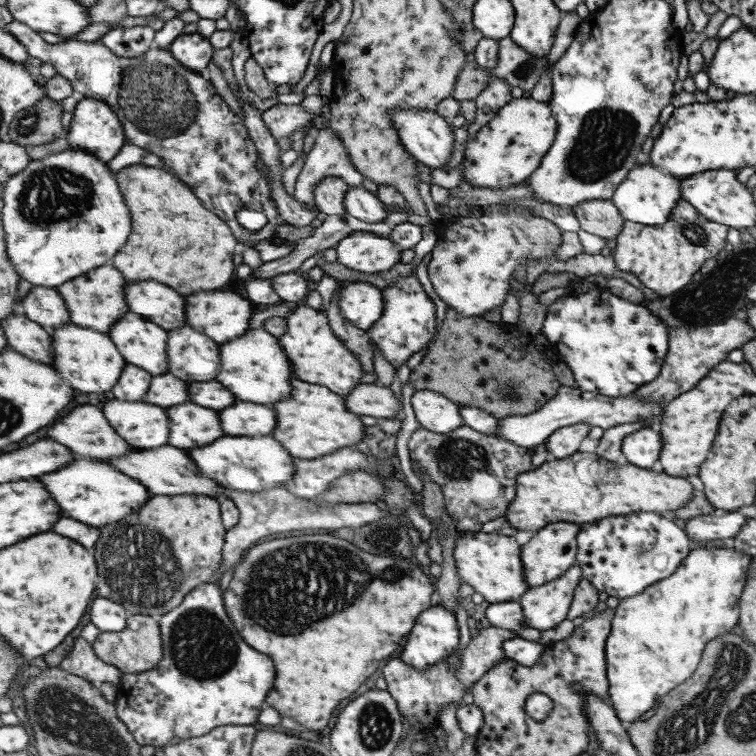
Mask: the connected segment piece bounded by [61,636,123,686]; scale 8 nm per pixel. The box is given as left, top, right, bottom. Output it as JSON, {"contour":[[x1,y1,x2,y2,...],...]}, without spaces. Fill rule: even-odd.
{"contour":[[82,636,78,637,72,651,61,661,61,668,94,684,111,682,119,686,123,676,115,666,101,660,94,646]]}

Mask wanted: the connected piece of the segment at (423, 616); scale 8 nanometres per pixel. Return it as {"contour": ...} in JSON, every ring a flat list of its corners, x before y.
{"contour":[[438,604,425,609,419,615,413,630,409,633,408,641,398,655,401,660,411,664,413,669,427,671,433,667,433,664,447,658,459,646,461,635,455,613]]}

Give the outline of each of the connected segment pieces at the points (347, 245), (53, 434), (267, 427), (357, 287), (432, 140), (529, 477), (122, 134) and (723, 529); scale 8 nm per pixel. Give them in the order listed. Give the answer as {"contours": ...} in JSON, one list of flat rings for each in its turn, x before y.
{"contours":[[[355,231,337,244,337,260,357,272,385,272,401,262,402,249,390,237]],[[85,404,75,408,69,416,61,418,57,424,53,424,53,428,47,430,47,438,53,438,65,446,69,446,75,454,81,454,83,458,90,460,117,460,123,456,129,456,129,452,137,452,137,448,129,444,113,426,109,424,109,420,105,418,103,410,93,406,93,404]],[[238,401,219,412,229,436,272,436,280,427,279,414,269,405]],[[348,281,340,290,340,307,359,328,370,328,384,315,384,292,377,285,365,281]],[[400,109,392,112,392,124,400,132,401,140,413,156,431,168,442,169,455,152,455,134,450,120,429,109]],[[576,452,563,459,548,459,541,466,521,473,517,498,510,504,506,522,517,531,536,533,548,525,569,522,583,526,605,516,625,516,632,512,668,515,692,497,693,485,686,477,669,476,637,466,607,462,597,454]],[[84,96,78,98,65,137,69,141,71,148,80,148,91,152,105,162,113,160,121,152,121,148,129,142,124,124,121,124,121,119,116,115,112,105,103,100]],[[725,512,722,516,695,515,687,522,680,522,682,530,687,537,695,542,707,542,714,540,728,541,735,534,739,534,739,528,749,520,740,513]]]}

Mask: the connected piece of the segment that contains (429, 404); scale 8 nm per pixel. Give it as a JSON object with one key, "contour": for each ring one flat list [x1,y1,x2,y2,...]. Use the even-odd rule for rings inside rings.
{"contour":[[416,390,411,404,420,426,429,431,449,434,465,426,461,406,433,390]]}

